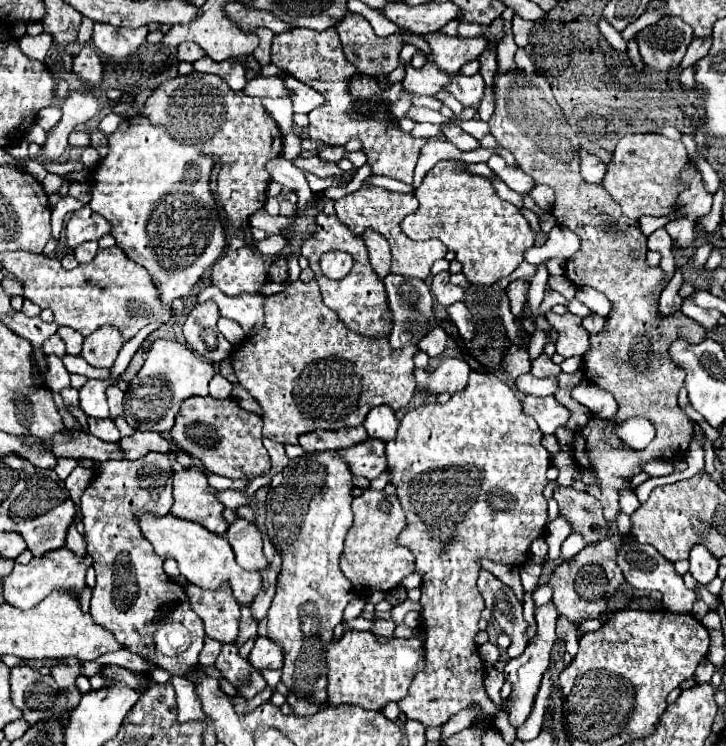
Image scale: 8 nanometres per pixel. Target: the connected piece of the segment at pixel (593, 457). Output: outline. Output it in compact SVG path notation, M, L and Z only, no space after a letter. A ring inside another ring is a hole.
M514 69L508 73L498 73L494 87L496 87L496 109L488 121L490 133L494 135L494 139L500 147L506 147L508 151L512 151L512 155L516 157L516 165L524 173L532 175L536 183L544 183L544 185L554 189L556 199L554 199L552 215L556 217L556 221L560 225L574 231L582 241L580 251L574 253L566 261L566 277L576 287L594 287L596 291L604 293L612 303L612 311L606 317L606 327L598 335L590 337L592 347L584 355L584 367L586 367L586 379L592 377L592 383L610 391L614 395L614 399L618 401L620 411L612 419L592 417L590 423L576 433L572 451L574 451L574 459L578 465L590 467L598 475L600 485L588 487L588 493L602 503L604 517L614 521L620 513L618 491L632 487L626 481L626 477L640 473L640 465L650 461L650 459L674 459L676 453L684 453L692 441L692 435L694 435L692 421L678 407L678 391L684 385L684 371L682 371L682 367L676 367L676 363L670 359L668 347L670 347L672 339L678 339L678 337L686 339L686 341L700 341L706 337L706 331L702 325L688 319L682 311L676 311L676 313L666 315L666 317L660 315L658 299L660 299L660 291L664 289L664 271L660 267L648 267L648 263L646 263L646 253L648 253L646 235L640 231L638 221L626 217L622 213L620 205L610 197L610 193L604 187L590 185L582 179L580 155L578 155L580 141L578 141L578 135L574 133L574 129L568 125L562 109L558 107L554 95L552 95L550 83L542 75L536 75L536 73L526 75L522 69ZM628 417L646 417L656 427L656 437L644 451L634 451L634 449L626 447L626 443L622 443L614 433L616 423L620 423Z

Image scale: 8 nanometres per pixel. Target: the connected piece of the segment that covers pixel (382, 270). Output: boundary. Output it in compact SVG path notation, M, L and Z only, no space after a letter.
M374 231L364 233L364 243L368 249L370 267L378 279L384 279L390 273L390 245L386 245L386 239Z

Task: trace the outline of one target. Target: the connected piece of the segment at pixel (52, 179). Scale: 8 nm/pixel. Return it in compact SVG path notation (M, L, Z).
M48 173L48 175L44 177L44 181L42 181L42 187L44 187L44 191L46 191L48 195L52 195L52 193L56 193L56 191L60 189L60 185L62 185L62 181L64 181L64 177L60 177L60 175L52 175L52 173Z

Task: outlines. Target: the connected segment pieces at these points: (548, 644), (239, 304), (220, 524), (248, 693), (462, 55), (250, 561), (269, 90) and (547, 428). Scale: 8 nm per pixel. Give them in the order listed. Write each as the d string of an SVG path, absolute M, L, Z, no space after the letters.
M552 603L542 605L542 607L534 607L534 619L536 619L538 631L536 631L536 635L532 637L530 645L526 647L524 655L520 655L520 657L516 657L516 659L510 659L510 661L506 663L504 677L514 685L514 687L512 687L512 695L510 695L510 699L508 699L508 715L510 715L510 723L512 723L514 727L520 727L520 725L528 719L528 715L530 715L530 711L532 711L532 707L534 707L534 697L536 697L536 693L538 693L540 679L542 679L544 671L546 671L548 665L550 665L550 651L552 651L552 645L554 645L554 641L556 641L556 621L558 621L558 617L560 617L560 615L558 615L558 609L556 609Z
M210 285L198 295L198 303L204 303L204 301L218 303L220 315L238 321L246 335L254 335L264 321L264 309L262 309L264 295L260 293L254 293L254 295L242 293L242 295L228 297L218 287Z
M202 463L174 473L174 505L172 513L186 521L204 525L216 535L224 535L228 523L222 517L224 505L216 497L216 489L208 483L208 473Z
M230 643L222 645L222 651L218 655L218 669L234 687L238 687L244 699L254 697L266 687L266 681L262 679L262 675L254 667L250 667L246 659L238 655L236 645L230 645Z
M430 33L430 35L424 35L424 39L432 47L434 63L450 75L458 73L464 63L478 59L480 53L486 49L486 43L488 43L484 37L464 39L458 35L448 37L442 33Z
M238 519L228 527L226 539L230 541L236 561L244 569L266 569L270 567L264 551L262 551L262 535L258 527L246 519Z
M262 75L248 81L244 93L250 97L274 97L274 99L292 95L292 91L284 85L282 77L262 77Z
M532 397L524 399L524 411L532 415L544 435L554 433L558 427L564 427L570 419L570 411L560 405L554 397Z

